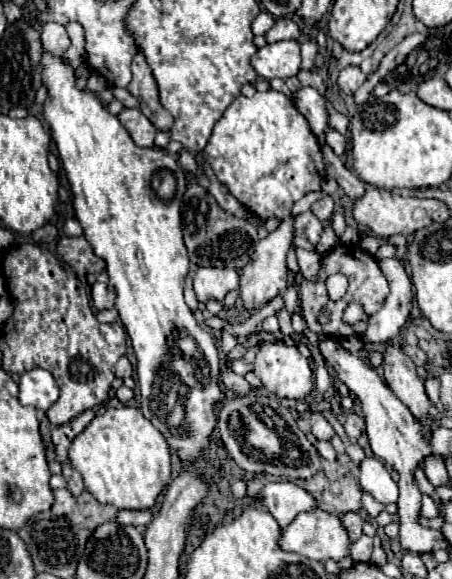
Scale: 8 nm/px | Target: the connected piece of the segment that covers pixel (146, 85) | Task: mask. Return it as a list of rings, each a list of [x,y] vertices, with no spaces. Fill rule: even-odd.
[[[138,52],[132,60],[132,82],[130,82],[128,90],[134,98],[138,98],[140,110],[154,124],[156,130],[168,132],[172,128],[174,118],[170,116],[168,110],[164,110],[164,106],[158,100],[158,86],[156,86],[152,70],[146,64],[142,52]]]

